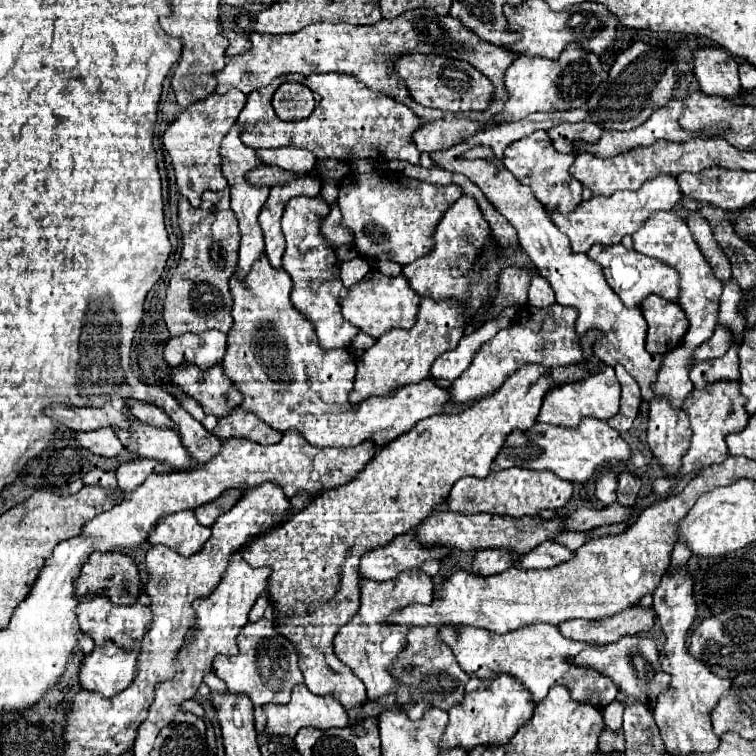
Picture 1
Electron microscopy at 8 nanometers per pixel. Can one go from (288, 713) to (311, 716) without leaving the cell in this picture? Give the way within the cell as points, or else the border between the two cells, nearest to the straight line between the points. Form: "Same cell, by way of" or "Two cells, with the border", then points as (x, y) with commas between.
Same cell, by way of (300, 711)

